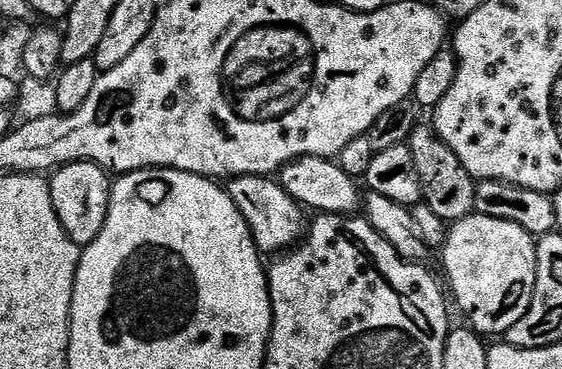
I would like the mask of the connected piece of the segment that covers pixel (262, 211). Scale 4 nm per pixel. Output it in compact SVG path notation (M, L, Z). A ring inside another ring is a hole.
M245 175L230 178L226 182L225 188L235 201L235 206L243 213L243 218L246 219L247 225L251 229L251 236L255 238L255 245L260 254L282 254L284 251L290 250L304 236L304 206L290 197L278 180L267 175L261 177Z

